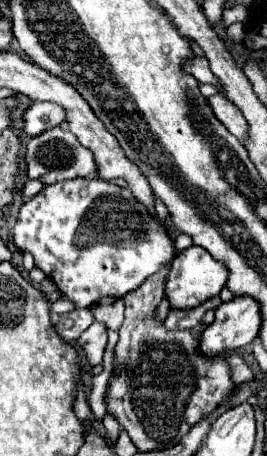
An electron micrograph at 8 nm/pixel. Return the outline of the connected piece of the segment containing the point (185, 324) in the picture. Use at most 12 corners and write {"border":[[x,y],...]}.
{"border":[[220,296],[200,308],[170,308],[166,330],[192,330],[208,308],[222,304]]}

